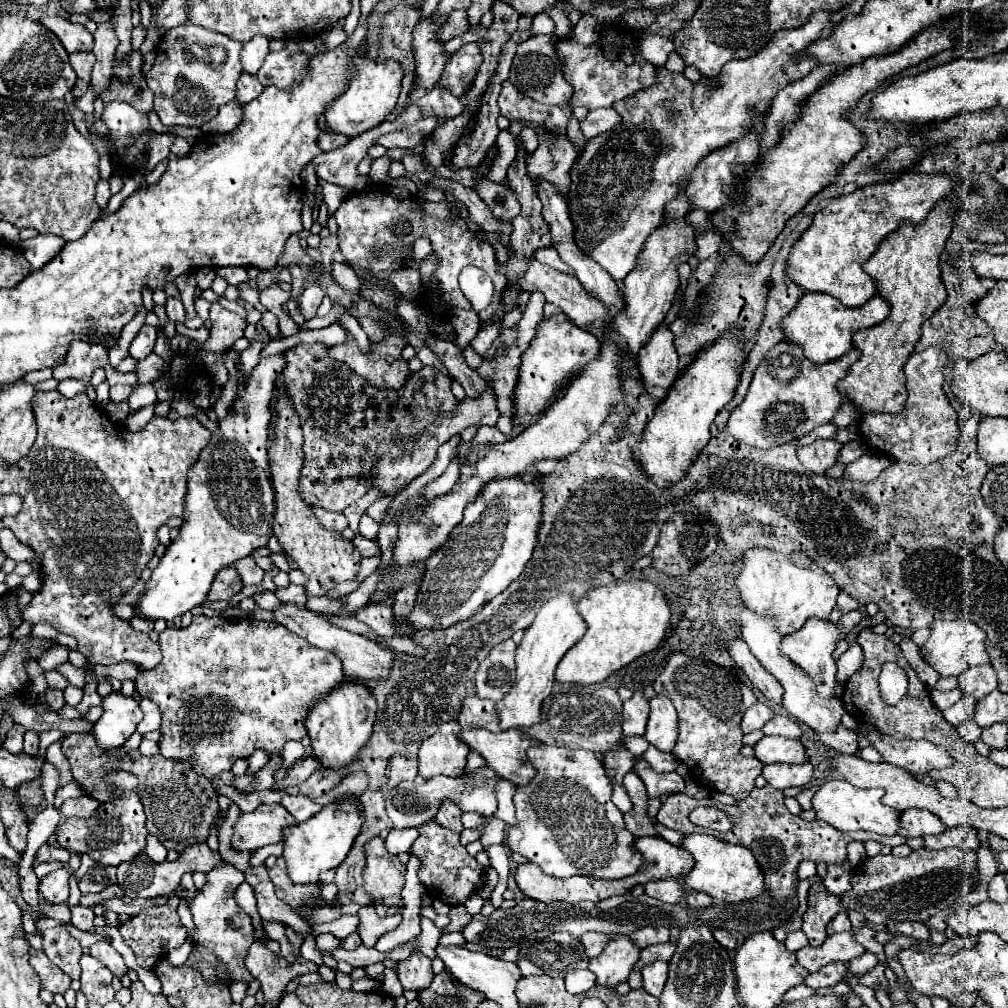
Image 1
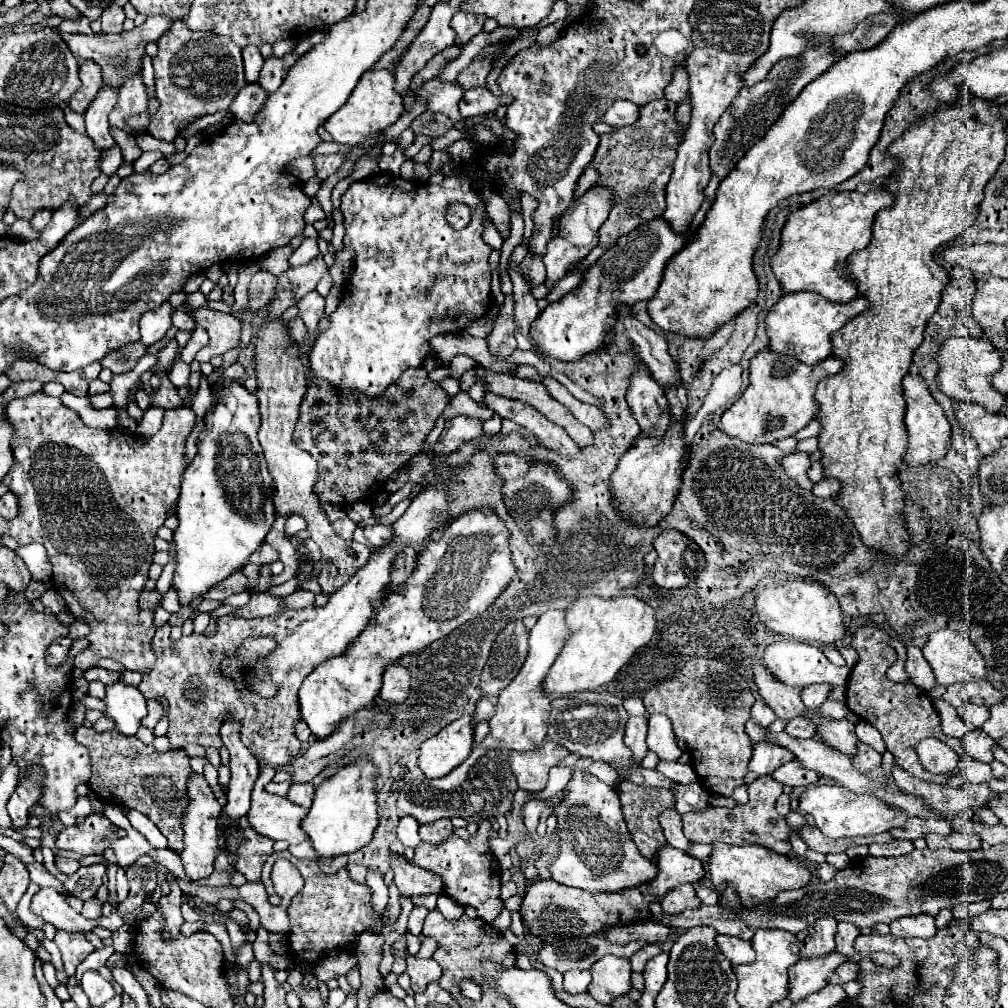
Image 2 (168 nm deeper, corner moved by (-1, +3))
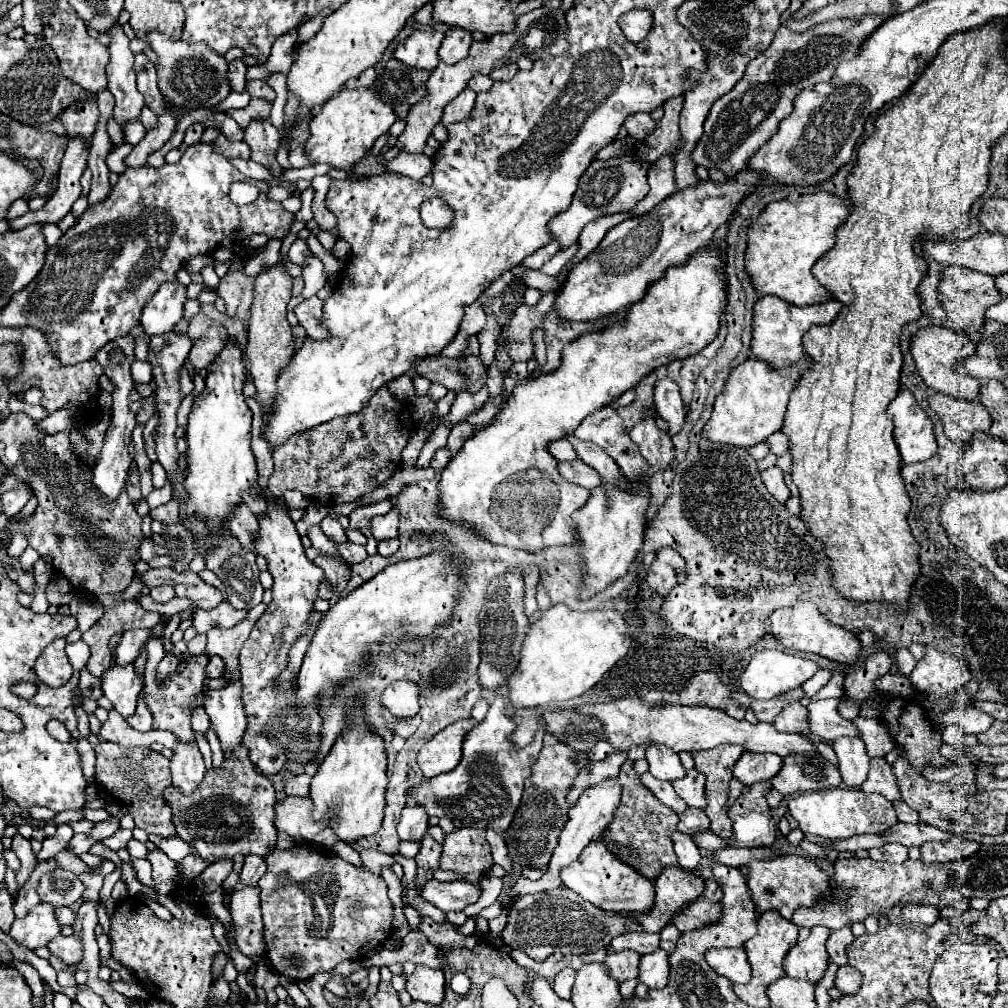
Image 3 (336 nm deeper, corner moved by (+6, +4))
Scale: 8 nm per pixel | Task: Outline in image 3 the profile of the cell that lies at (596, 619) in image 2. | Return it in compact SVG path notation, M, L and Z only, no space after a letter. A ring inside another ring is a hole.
M563 603L553 605L529 629L521 663L509 677L509 699L513 707L537 707L579 697L627 655L631 643L629 623L615 609L575 611Z

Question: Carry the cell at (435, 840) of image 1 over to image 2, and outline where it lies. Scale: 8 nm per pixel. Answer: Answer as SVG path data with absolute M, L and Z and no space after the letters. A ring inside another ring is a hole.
M488 820L480 822L478 832L470 840L462 840L458 836L450 836L444 844L432 846L420 842L414 854L414 864L438 874L444 880L446 896L454 898L462 906L472 906L478 910L478 918L484 922L492 922L504 910L504 902L500 898L500 872L496 868L496 858L490 850L490 830L492 824Z

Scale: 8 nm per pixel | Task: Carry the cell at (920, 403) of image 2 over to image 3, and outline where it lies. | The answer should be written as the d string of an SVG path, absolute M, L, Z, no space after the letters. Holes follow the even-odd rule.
M909 389L897 393L889 403L889 413L893 415L893 435L903 463L919 463L937 453L933 421L927 417L925 409L919 407Z

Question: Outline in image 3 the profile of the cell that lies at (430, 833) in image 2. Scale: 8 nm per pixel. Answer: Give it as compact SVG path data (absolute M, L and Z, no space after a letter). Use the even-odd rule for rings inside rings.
M425 833L423 839L421 839L421 849L419 849L417 857L415 857L417 867L419 867L419 871L417 871L417 887L421 887L421 883L429 881L431 871L439 867L439 857L441 857L441 843L435 841L429 833Z

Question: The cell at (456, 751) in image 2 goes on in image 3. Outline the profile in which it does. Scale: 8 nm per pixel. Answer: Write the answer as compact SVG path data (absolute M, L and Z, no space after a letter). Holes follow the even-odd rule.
M475 719L455 721L421 747L417 755L417 763L427 779L437 777L457 767L461 759L461 743L467 731L471 731L475 725L477 725Z

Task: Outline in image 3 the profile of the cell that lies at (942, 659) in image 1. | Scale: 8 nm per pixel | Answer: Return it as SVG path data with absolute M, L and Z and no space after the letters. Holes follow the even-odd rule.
M927 643L927 653L917 663L911 673L911 683L915 689L945 697L955 693L971 679L967 661L961 661L949 653L939 651L933 643Z

